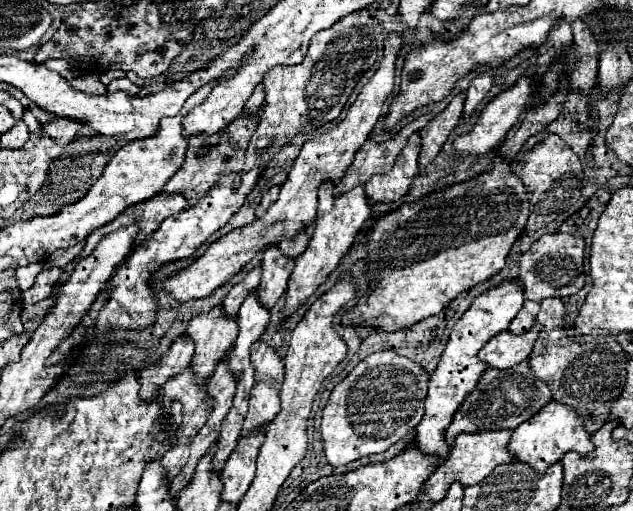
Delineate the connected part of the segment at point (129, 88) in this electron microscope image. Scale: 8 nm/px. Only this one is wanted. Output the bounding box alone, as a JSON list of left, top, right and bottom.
[108,79,140,95]

